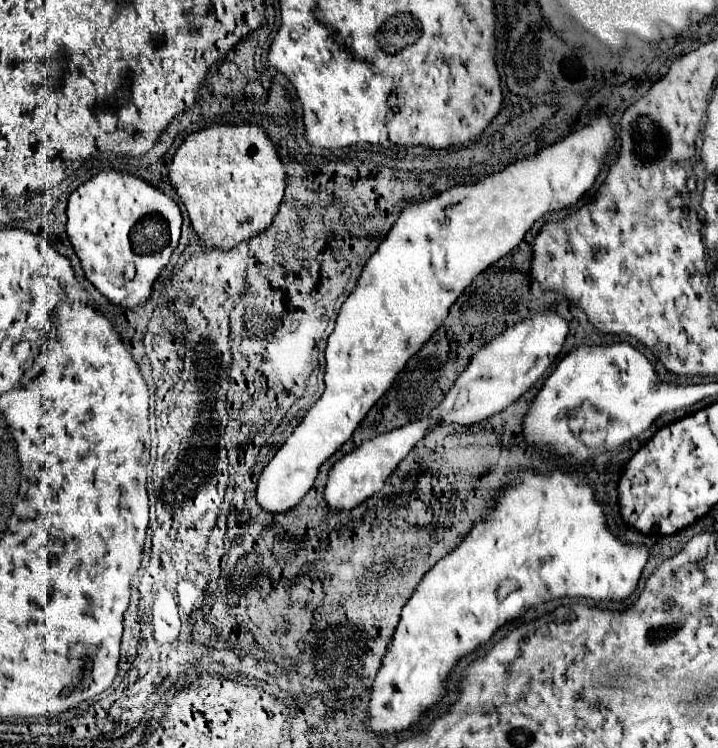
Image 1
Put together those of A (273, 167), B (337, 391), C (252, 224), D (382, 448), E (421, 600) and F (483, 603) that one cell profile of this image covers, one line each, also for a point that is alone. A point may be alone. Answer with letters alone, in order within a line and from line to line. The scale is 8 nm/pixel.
A C
B
D
E F

